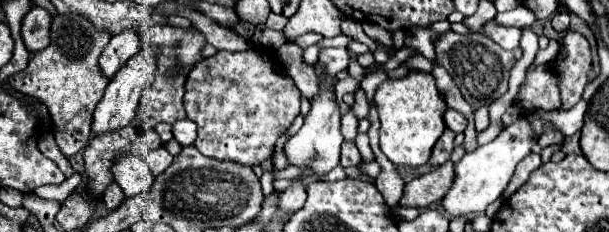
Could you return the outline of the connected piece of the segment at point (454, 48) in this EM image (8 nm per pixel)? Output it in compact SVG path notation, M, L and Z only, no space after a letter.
M453 31L443 33L435 45L435 61L425 59L423 55L415 55L413 59L409 59L407 63L413 67L419 67L421 71L431 71L435 65L441 65L451 79L455 81L455 85L459 87L463 99L473 107L487 107L489 103L493 103L495 99L499 99L505 91L507 91L507 83L509 83L509 71L511 67L521 59L521 49L513 49L513 51L505 51L503 47L499 47L495 41L487 39L481 33L471 33L471 35L457 35Z

